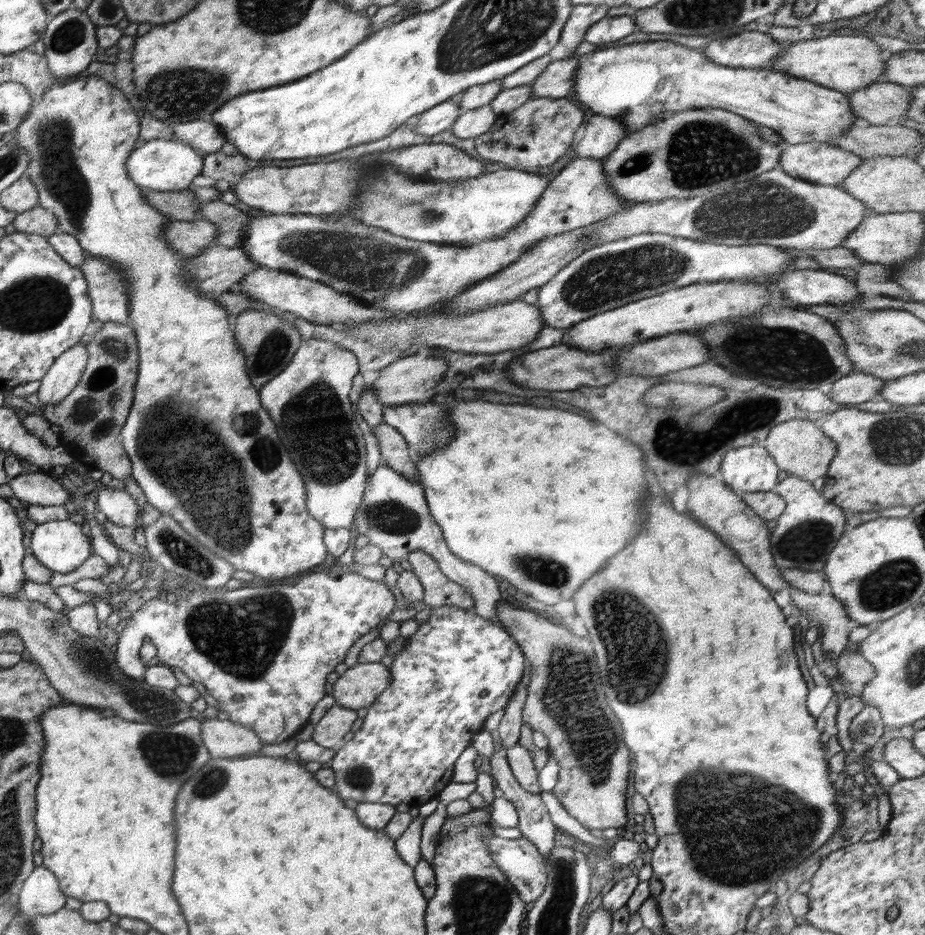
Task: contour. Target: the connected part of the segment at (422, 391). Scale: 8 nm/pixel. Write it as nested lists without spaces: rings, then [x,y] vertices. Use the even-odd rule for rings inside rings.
[[[418,353],[404,356],[378,371],[378,378],[372,382],[374,398],[382,406],[402,406],[402,404],[431,402],[436,400],[432,394],[436,394],[438,383],[444,378],[444,372],[448,369],[448,362],[444,358],[432,358],[432,355],[420,355]]]

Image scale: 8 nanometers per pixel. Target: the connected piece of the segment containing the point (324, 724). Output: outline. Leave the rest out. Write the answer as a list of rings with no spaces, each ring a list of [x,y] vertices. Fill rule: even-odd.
[[[334,704],[314,725],[312,740],[324,748],[337,748],[356,718],[355,710]]]

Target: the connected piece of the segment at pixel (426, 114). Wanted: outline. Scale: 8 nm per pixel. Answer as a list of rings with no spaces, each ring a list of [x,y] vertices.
[[[450,98],[420,113],[418,123],[414,123],[414,128],[422,136],[434,136],[442,131],[448,130],[456,117],[461,113],[460,104],[457,98]]]

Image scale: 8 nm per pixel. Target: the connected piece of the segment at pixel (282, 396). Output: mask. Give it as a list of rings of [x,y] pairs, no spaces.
[[[314,338],[302,342],[286,368],[260,388],[260,402],[303,479],[306,510],[325,528],[348,528],[354,522],[369,478],[366,440],[348,397],[358,372],[352,352]]]

